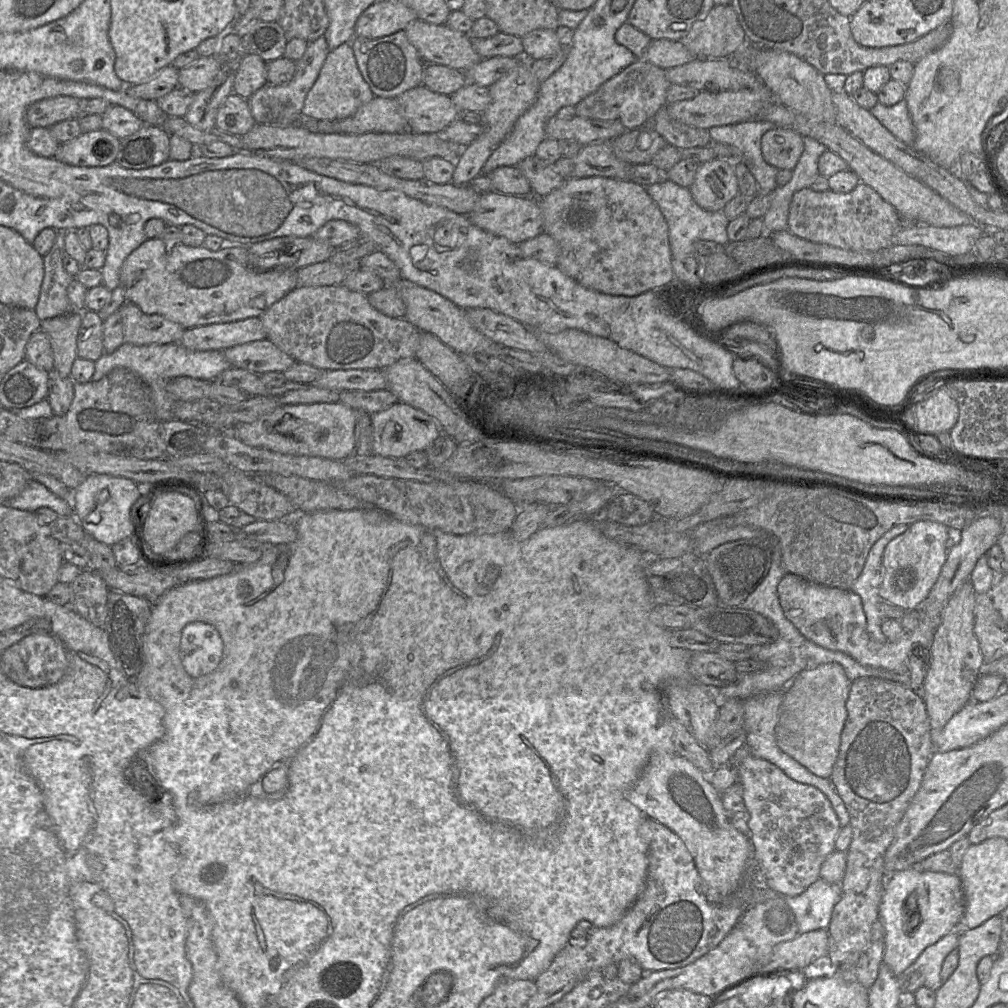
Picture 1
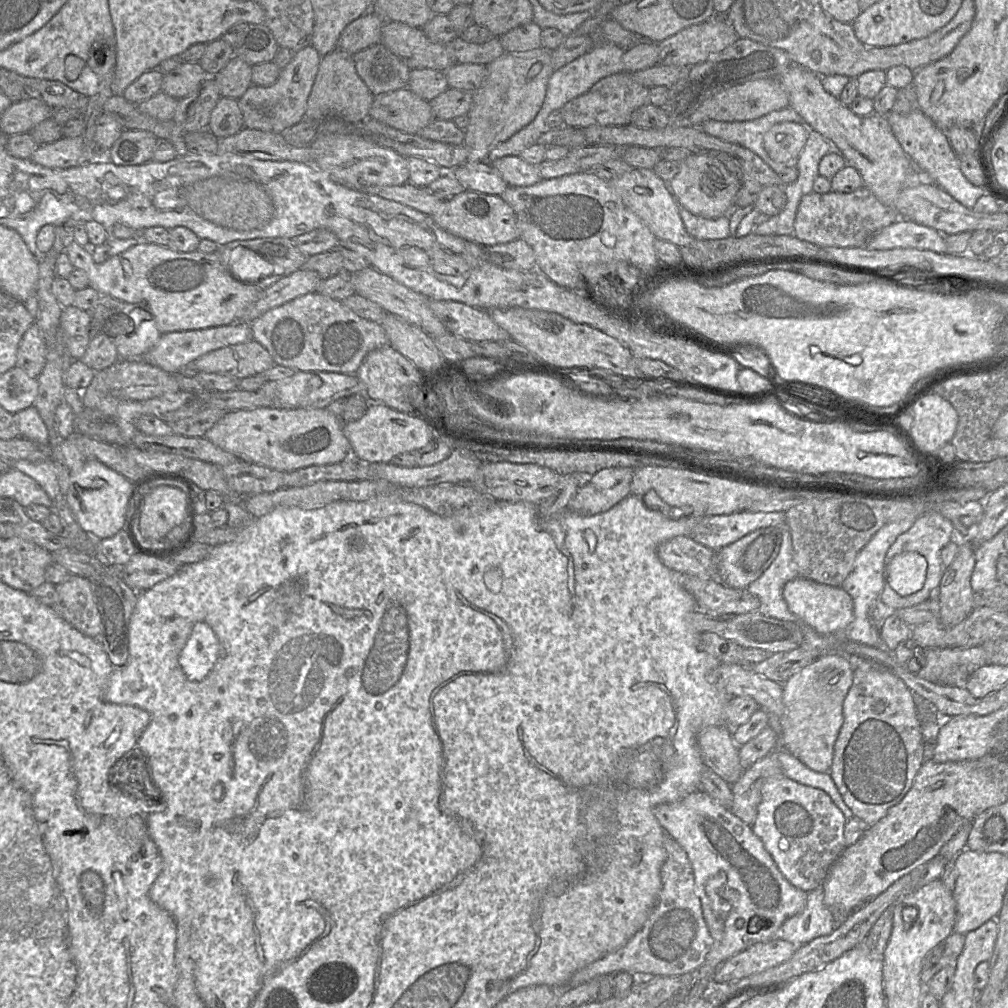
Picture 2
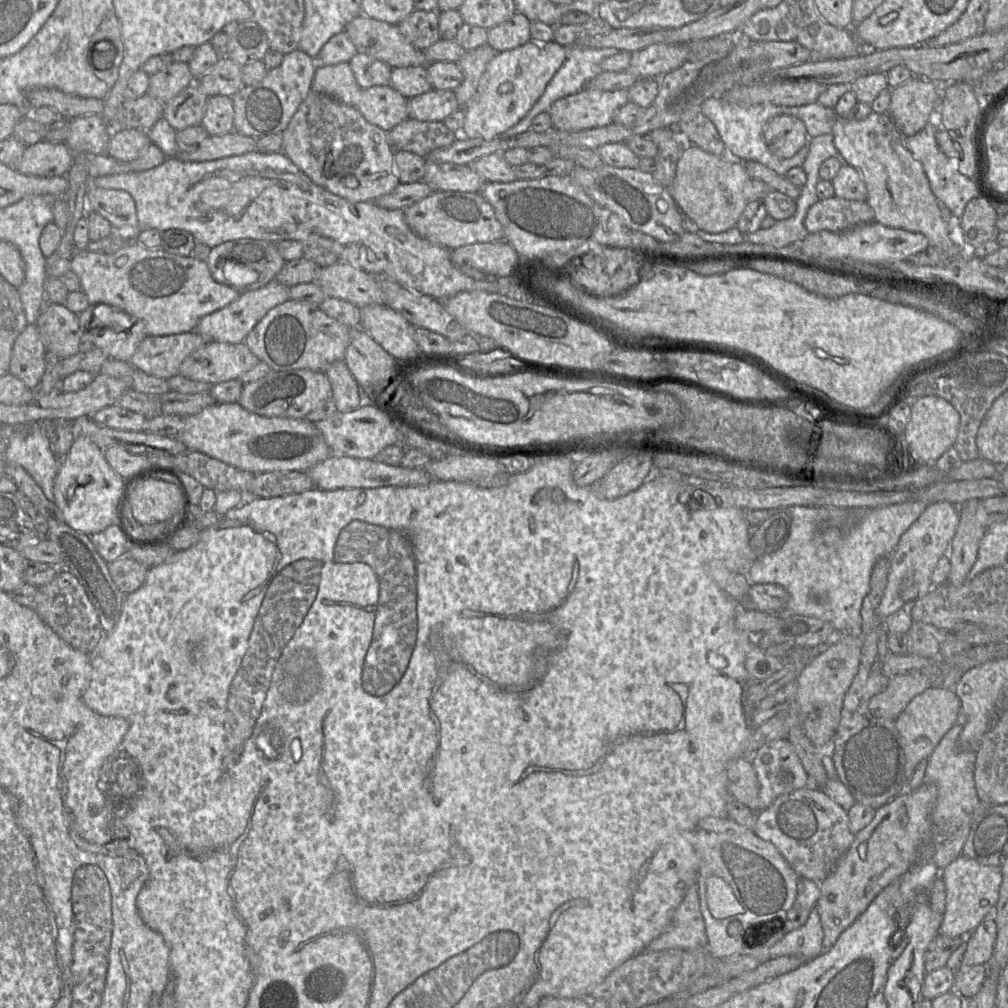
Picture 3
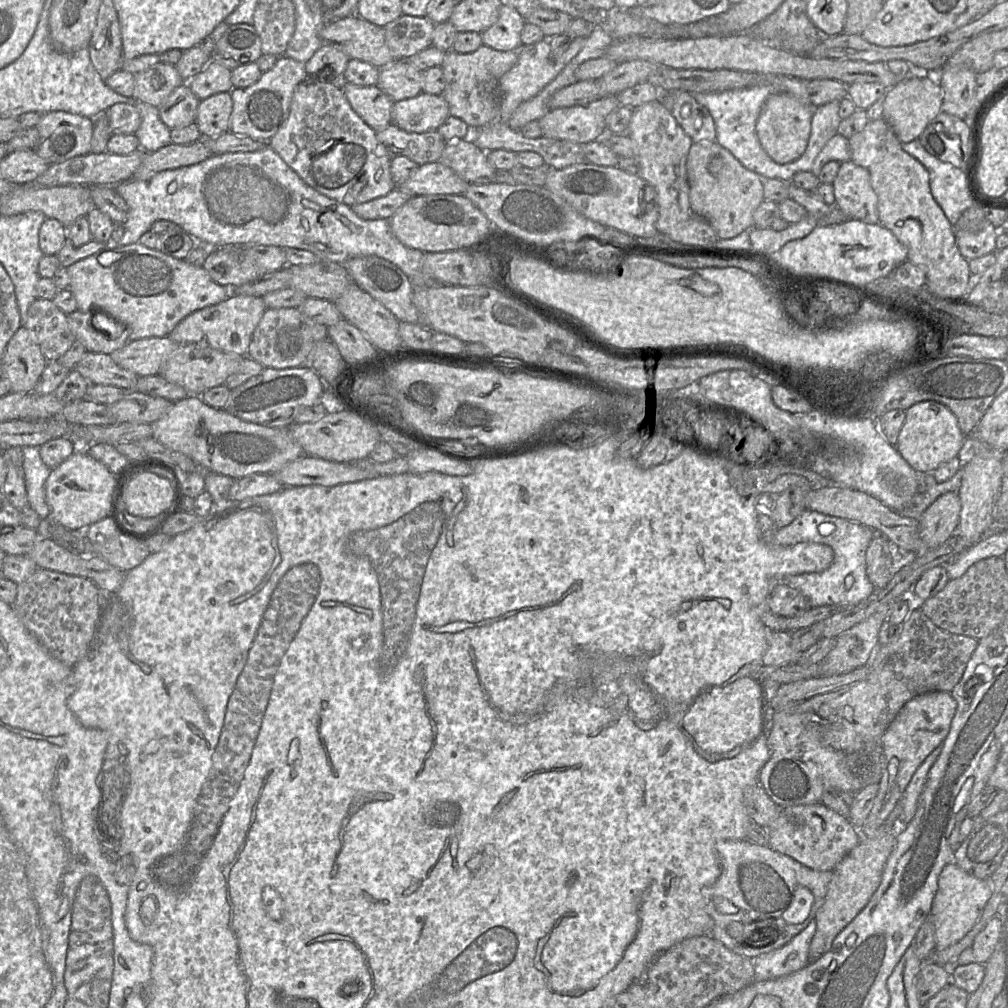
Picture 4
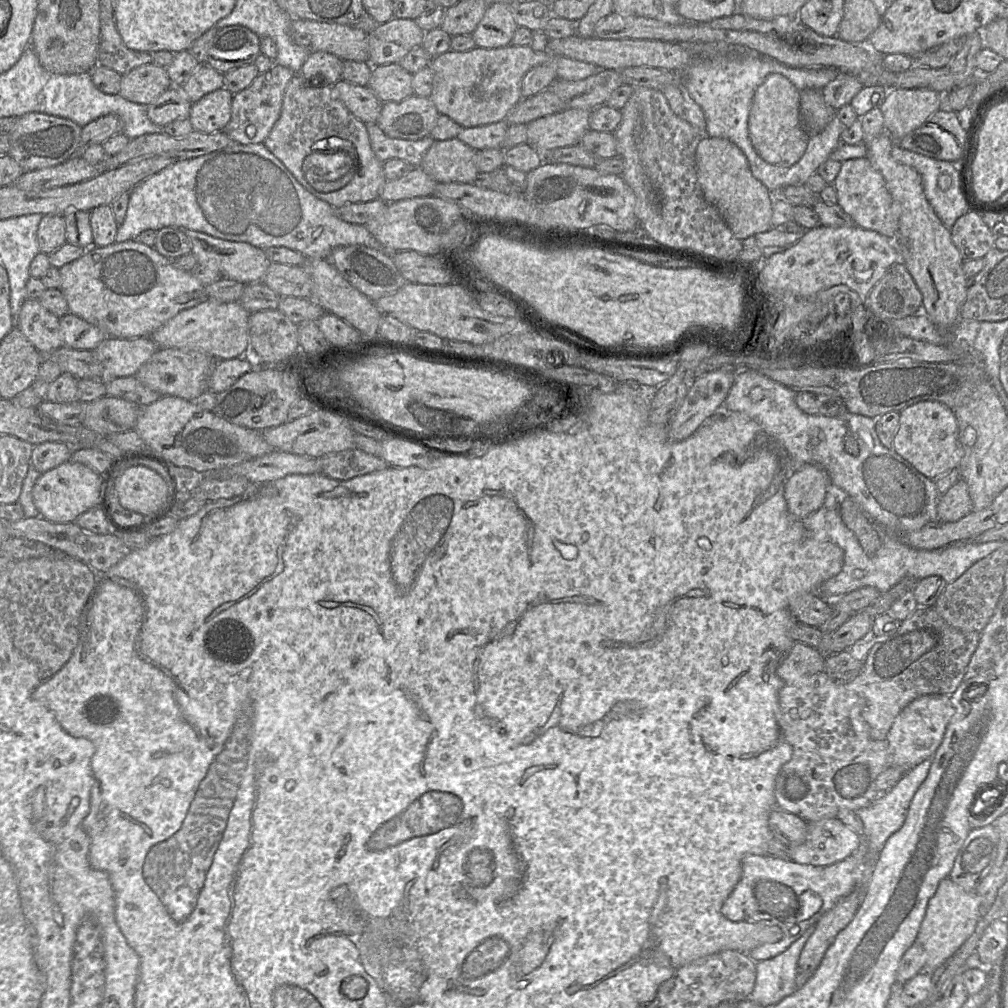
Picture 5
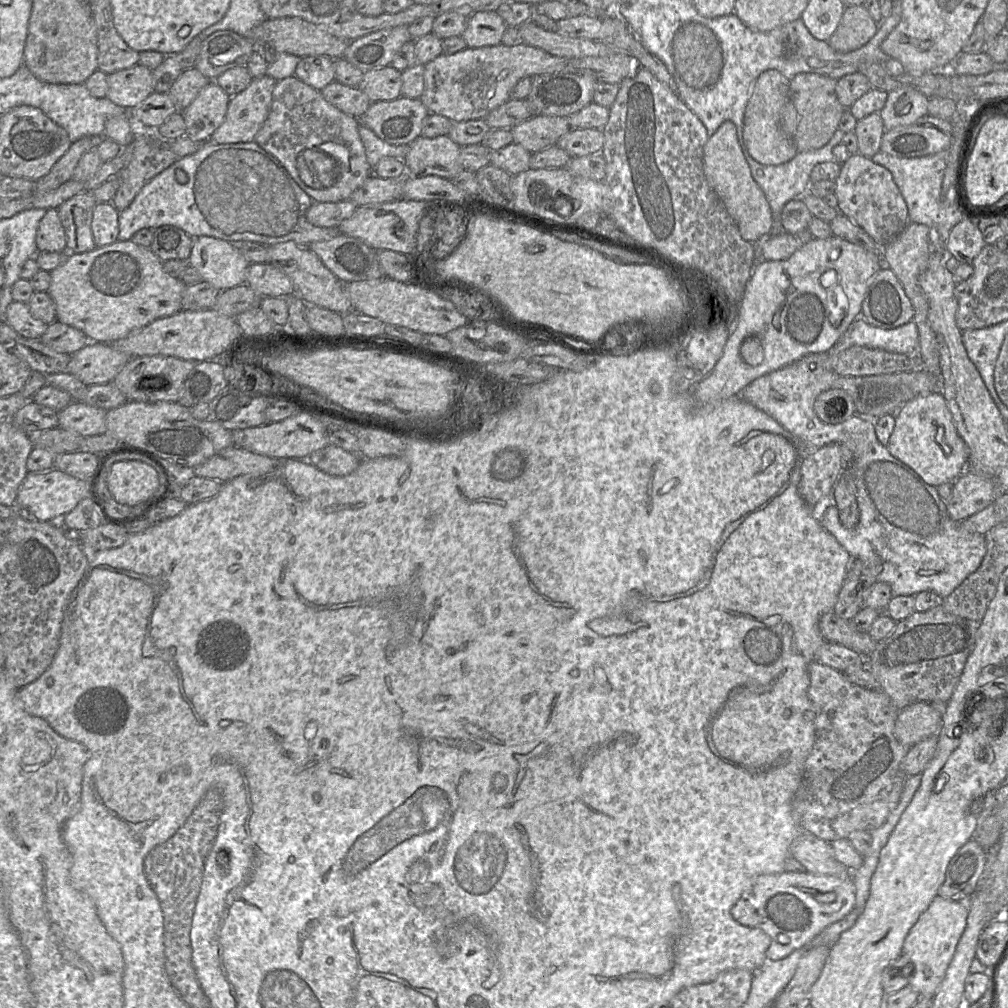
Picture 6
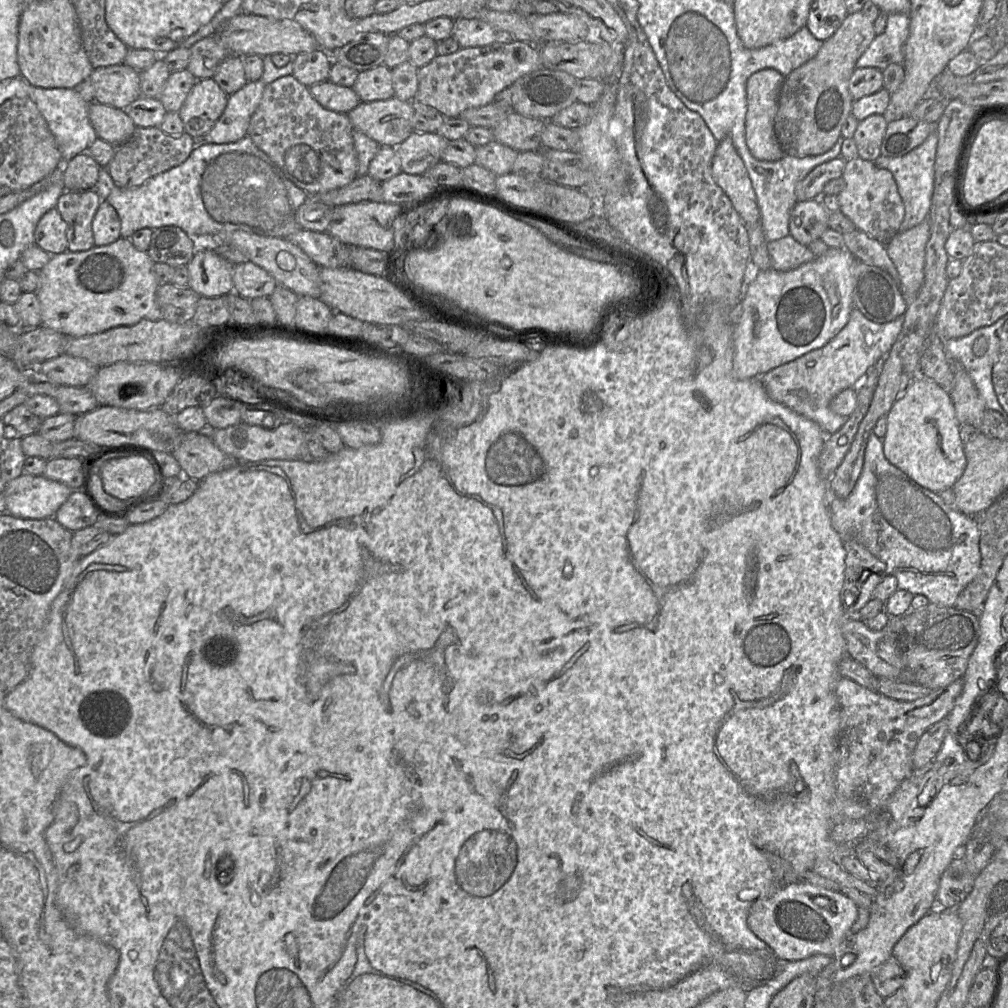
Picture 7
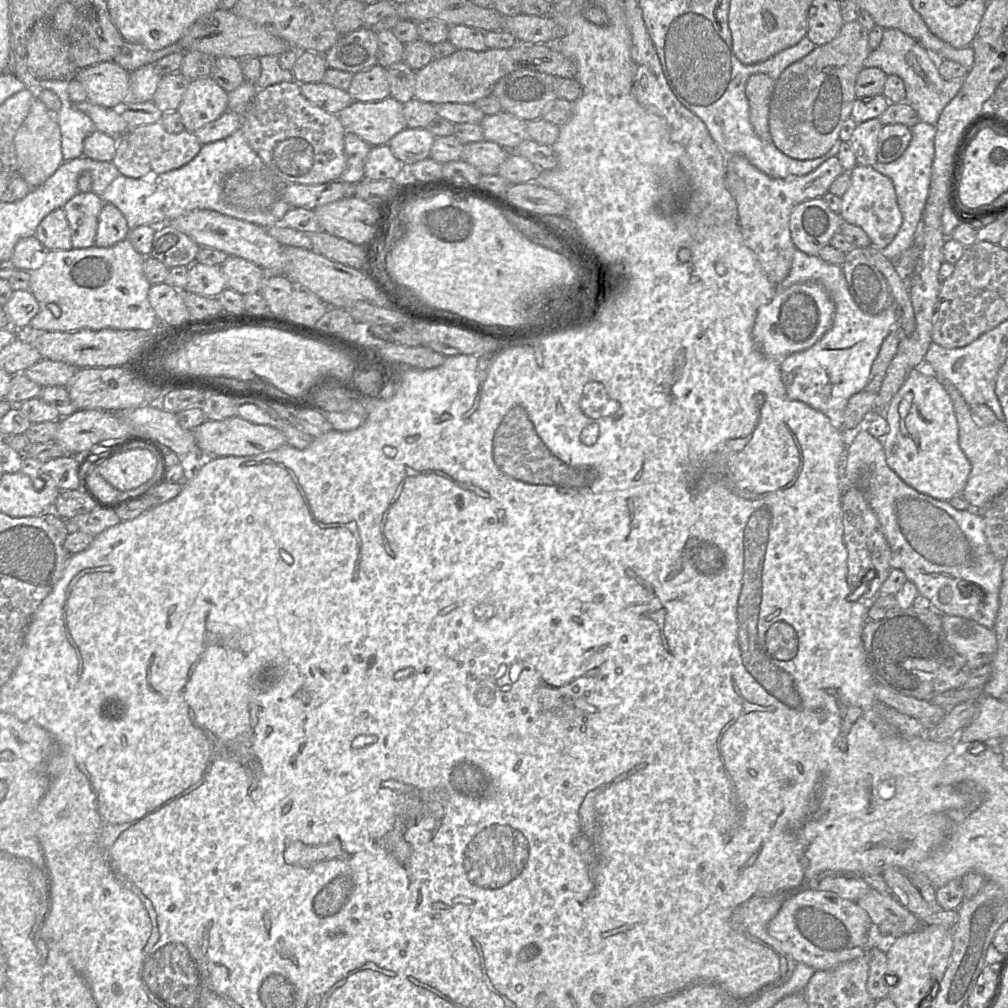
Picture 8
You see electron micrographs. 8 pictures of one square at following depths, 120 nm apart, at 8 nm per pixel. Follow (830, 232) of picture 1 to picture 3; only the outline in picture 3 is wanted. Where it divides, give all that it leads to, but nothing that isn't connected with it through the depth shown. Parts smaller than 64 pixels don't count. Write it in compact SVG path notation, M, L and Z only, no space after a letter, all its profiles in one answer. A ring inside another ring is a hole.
M833 196L819 199L804 219L808 233L822 230L842 232L874 221L874 210L867 201L847 200Z

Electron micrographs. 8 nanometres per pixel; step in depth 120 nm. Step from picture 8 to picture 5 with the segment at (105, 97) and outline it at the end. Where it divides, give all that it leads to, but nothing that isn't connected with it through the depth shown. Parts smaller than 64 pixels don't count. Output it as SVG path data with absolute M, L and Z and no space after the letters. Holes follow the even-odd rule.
M153 63L141 65L122 75L119 95L145 106L172 87L166 68Z

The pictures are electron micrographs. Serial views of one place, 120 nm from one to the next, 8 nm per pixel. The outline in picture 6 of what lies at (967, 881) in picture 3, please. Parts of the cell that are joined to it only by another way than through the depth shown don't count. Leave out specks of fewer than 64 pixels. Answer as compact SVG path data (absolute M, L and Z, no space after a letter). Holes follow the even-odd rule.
M937 895L908 933L902 956L908 957L914 964L914 974L908 986L920 997L933 998L938 991L966 928L968 913L966 902L950 901Z

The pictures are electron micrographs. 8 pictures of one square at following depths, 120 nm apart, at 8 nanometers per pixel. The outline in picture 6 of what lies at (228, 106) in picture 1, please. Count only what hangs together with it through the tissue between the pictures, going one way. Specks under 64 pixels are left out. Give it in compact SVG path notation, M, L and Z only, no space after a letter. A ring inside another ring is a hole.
M210 81L203 87L182 111L186 136L195 142L208 141L224 121L230 98L215 81Z

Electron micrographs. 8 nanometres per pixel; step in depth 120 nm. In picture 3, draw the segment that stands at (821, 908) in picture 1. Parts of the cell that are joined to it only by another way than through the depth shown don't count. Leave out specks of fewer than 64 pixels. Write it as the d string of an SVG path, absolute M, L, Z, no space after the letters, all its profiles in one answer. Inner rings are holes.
M814 908L803 926L787 933L769 949L768 959L797 956L808 962L824 951L823 938L820 915Z

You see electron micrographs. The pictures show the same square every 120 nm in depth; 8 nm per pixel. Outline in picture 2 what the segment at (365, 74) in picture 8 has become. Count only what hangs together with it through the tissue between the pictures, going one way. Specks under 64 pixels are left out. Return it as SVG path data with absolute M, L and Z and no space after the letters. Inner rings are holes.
M429 68L412 69L406 87L426 101L432 100L449 88L445 73Z

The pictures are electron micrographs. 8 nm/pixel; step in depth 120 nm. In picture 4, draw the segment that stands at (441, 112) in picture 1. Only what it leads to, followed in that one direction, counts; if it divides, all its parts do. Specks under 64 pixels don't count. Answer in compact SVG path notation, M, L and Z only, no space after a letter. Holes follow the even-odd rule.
M346 83L343 93L352 109L375 131L387 127L391 121L394 101L377 85L356 86Z

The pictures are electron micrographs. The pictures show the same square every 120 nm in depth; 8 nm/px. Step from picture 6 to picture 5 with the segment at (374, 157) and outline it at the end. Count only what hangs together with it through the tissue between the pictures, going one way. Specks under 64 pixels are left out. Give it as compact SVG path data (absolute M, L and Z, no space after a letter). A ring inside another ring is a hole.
M376 123L365 125L372 151L380 162L398 158L406 161L413 167L418 167L424 154L435 141L431 136L426 136L418 140L391 138Z

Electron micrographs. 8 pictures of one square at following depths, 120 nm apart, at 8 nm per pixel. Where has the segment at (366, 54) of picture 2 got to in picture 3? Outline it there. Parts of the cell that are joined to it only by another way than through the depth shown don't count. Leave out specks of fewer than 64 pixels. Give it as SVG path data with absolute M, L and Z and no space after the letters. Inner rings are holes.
M356 53L349 65L358 85L362 89L390 84L392 68L371 56Z

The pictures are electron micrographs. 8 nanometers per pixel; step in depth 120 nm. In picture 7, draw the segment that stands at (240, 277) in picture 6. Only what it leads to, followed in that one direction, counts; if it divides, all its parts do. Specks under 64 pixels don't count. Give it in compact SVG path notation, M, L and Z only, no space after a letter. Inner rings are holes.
M199 247L186 265L189 287L201 297L220 297L233 291L234 265L210 247Z

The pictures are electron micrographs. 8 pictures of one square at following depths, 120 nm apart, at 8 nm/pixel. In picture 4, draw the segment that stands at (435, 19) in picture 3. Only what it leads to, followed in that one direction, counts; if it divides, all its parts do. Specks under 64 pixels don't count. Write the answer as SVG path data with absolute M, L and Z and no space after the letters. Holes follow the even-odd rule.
M401 15L384 27L386 44L394 60L408 60L432 46L435 24L427 17Z

